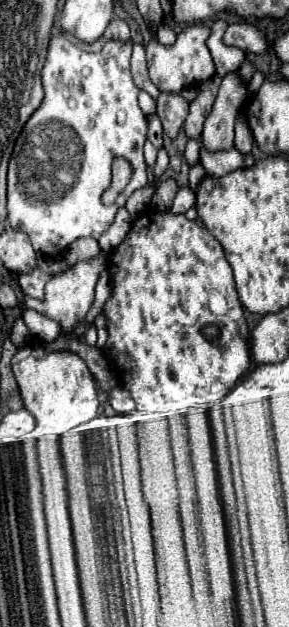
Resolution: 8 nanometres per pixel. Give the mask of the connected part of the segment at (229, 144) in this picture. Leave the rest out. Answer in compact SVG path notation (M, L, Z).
M230 72L230 76L224 76L214 108L208 114L202 132L202 144L206 150L218 152L234 148L234 120L246 96L248 84L240 78L238 72Z

